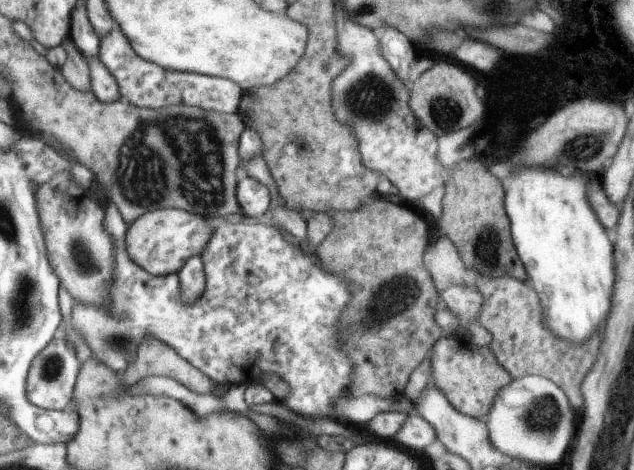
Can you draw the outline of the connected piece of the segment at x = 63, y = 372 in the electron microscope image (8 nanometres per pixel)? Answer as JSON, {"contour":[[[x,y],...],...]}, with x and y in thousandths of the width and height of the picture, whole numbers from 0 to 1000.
{"contour":[[[99,711],[87,715],[74,743],[55,762],[49,779],[49,794],[44,802],[43,840],[46,853],[58,866],[71,868],[77,874],[93,874],[106,868],[114,857],[120,811],[129,785],[129,772],[123,757],[123,745],[117,730],[103,719]]]}

